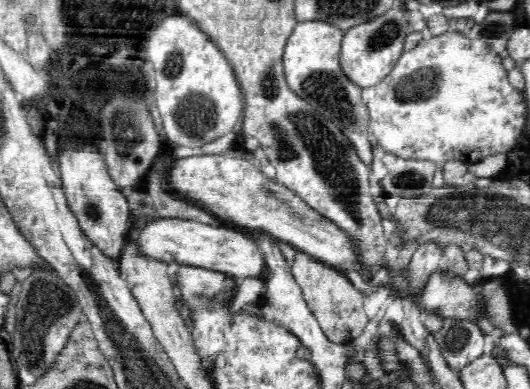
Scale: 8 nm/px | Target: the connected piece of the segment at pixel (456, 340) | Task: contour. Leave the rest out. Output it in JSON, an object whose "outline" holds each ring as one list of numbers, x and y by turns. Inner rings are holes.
{"outline":[[454,321,438,336,442,357,456,370,484,353,485,334,474,321]]}

